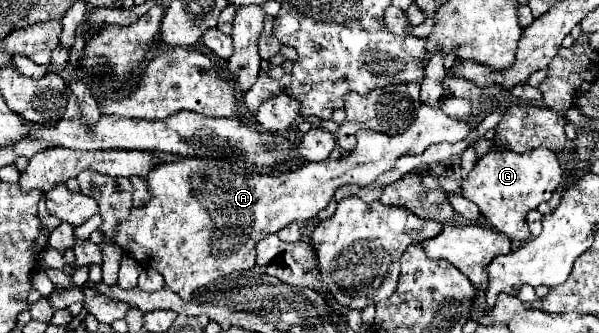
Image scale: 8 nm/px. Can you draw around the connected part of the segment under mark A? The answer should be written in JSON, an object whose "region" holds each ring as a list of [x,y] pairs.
{"region":[[[422,104],[418,108],[418,118],[410,124],[410,128],[398,136],[386,136],[374,130],[360,130],[356,134],[356,150],[342,156],[340,160],[324,160],[324,162],[312,162],[304,164],[302,170],[284,174],[284,176],[272,176],[258,172],[250,168],[250,164],[236,162],[236,160],[220,160],[220,158],[182,158],[176,156],[176,160],[158,164],[148,174],[148,186],[150,186],[150,202],[140,208],[132,208],[130,216],[118,224],[114,230],[114,242],[126,252],[132,254],[144,268],[154,270],[162,274],[164,288],[170,288],[172,292],[178,292],[182,300],[190,300],[194,290],[206,286],[210,280],[216,280],[220,276],[254,268],[256,264],[256,244],[268,234],[274,234],[282,228],[286,228],[292,222],[302,222],[316,218],[320,210],[328,206],[328,202],[334,198],[336,188],[346,184],[358,184],[368,186],[372,184],[380,174],[388,172],[394,166],[394,160],[404,154],[422,154],[430,144],[440,142],[460,142],[464,140],[474,128],[478,126],[476,120],[462,120],[448,116],[440,106]]]}

